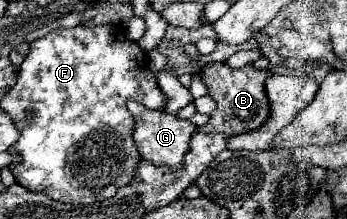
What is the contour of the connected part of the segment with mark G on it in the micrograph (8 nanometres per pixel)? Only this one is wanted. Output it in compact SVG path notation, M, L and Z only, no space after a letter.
M128 102L128 112L136 120L136 130L134 130L134 142L140 150L140 156L154 166L168 166L172 172L180 170L184 166L184 156L190 150L190 138L196 132L196 126L190 120L178 120L176 116L168 112L156 112L150 110L138 102Z

